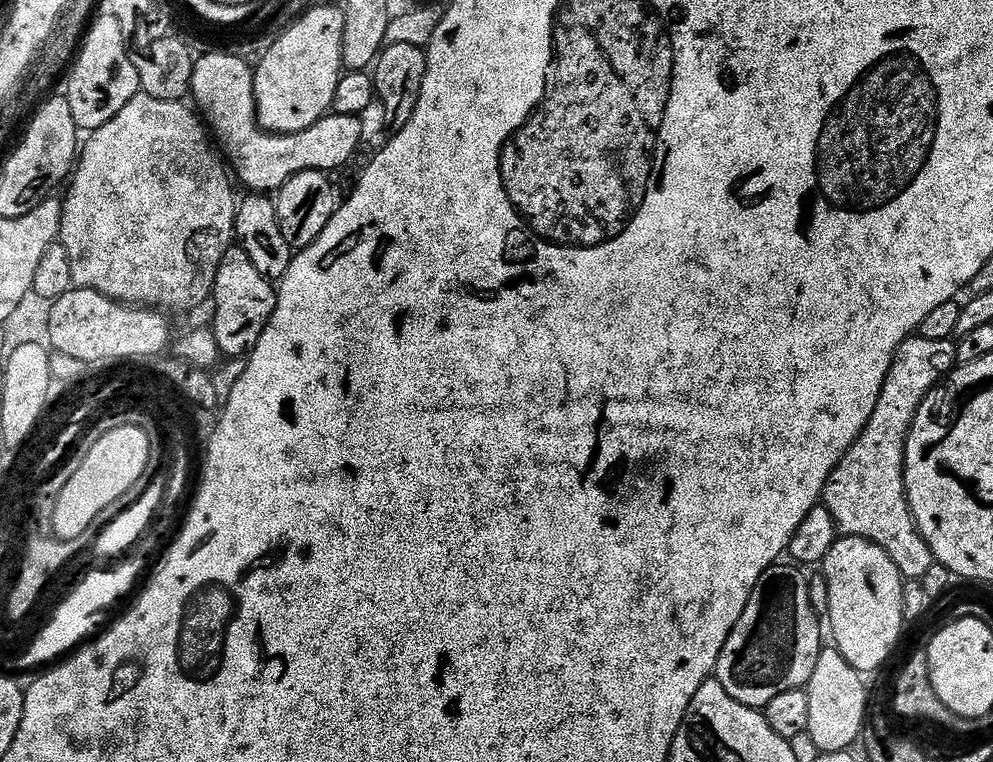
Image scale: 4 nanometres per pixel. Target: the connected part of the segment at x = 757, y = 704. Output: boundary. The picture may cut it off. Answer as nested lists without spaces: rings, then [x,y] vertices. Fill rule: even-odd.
[[[777,562],[758,578],[758,586],[750,594],[750,602],[746,602],[746,610],[742,610],[742,618],[738,618],[738,626],[730,634],[726,646],[716,663],[714,678],[738,702],[747,708],[763,710],[774,698],[787,691],[798,690],[807,685],[814,674],[814,666],[822,651],[820,644],[820,624],[816,621],[816,612],[812,609],[812,596],[808,593],[808,580],[799,567],[788,562]]]

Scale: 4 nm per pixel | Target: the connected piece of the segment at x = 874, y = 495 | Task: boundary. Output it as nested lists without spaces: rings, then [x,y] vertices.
[[[913,334],[906,342],[902,342],[886,374],[882,394],[878,394],[878,406],[874,406],[874,414],[870,414],[870,422],[866,422],[862,434],[856,439],[854,446],[850,446],[842,462],[838,462],[838,466],[832,471],[824,487],[822,504],[832,515],[837,533],[857,536],[882,546],[882,550],[886,550],[894,566],[898,566],[901,576],[908,582],[920,582],[934,561],[930,546],[920,537],[920,531],[912,521],[912,512],[908,509],[908,499],[904,489],[906,442],[910,434],[910,426],[918,414],[918,406],[922,406],[926,394],[930,394],[930,390],[947,377],[955,364],[956,344],[952,340],[933,342],[930,338],[922,338],[919,334]]]

